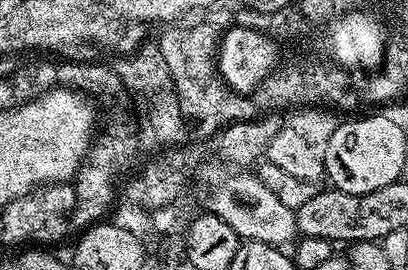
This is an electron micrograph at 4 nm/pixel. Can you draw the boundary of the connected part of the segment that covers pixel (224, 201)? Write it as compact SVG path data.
M247 170L236 171L233 175L236 176L231 176L216 186L215 193L211 196L210 211L213 215L221 218L221 222L229 222L240 241L256 240L278 249L287 246L283 244L294 245L300 235L295 209L285 206L285 202L280 202L277 194L273 194L259 180L258 175Z

